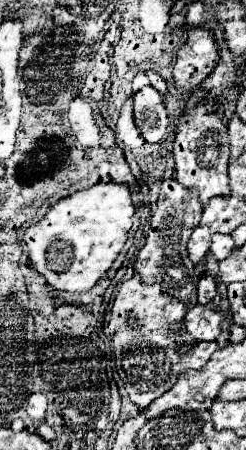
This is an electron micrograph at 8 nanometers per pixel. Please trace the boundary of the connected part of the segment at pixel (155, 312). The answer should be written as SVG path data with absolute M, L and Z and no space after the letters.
M133 275L129 281L125 281L113 301L111 321L107 325L113 347L121 349L123 345L129 345L131 349L131 343L135 345L135 349L131 349L129 353L129 359L117 359L117 373L129 399L141 409L145 409L153 399L167 393L189 369L203 369L213 351L219 347L217 341L195 343L183 353L181 345L173 341L177 337L175 331L181 329L181 321L189 307L185 301L165 295L161 287L157 287L157 283L145 285L139 275Z

